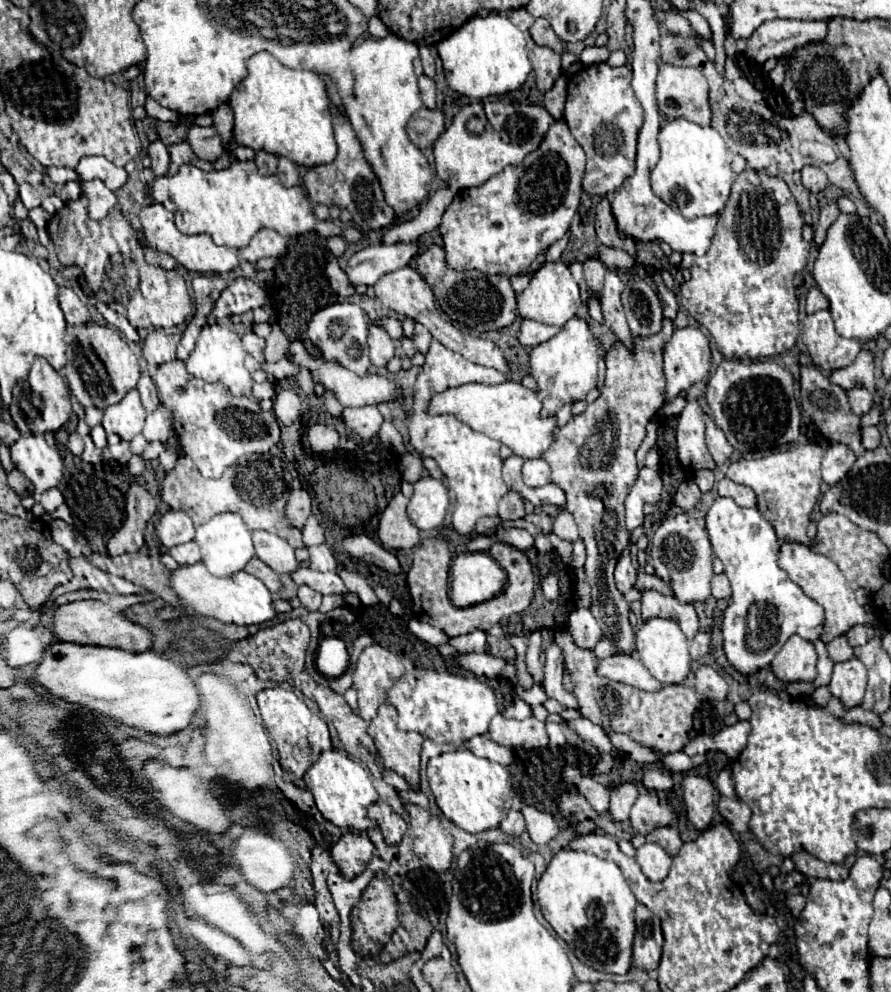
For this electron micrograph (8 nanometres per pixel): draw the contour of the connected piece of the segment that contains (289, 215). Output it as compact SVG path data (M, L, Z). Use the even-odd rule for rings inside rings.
M232 162L226 170L202 172L182 164L174 176L160 176L152 182L152 198L176 216L184 234L208 234L216 244L244 248L260 228L274 228L282 236L298 236L318 230L322 236L338 236L342 230L332 222L320 222L310 210L302 186L284 188L276 176L260 176L254 162Z

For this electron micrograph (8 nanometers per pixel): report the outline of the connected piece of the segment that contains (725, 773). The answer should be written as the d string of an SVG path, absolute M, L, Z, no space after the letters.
M722 770L716 778L716 788L722 796L728 796L732 800L736 800L736 790L734 790L734 780L732 780L732 772L730 770Z

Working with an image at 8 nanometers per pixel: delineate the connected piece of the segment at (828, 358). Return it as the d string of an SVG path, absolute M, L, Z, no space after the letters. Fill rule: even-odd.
M820 310L810 314L802 322L804 334L802 342L808 348L812 362L828 376L830 372L852 364L860 352L860 342L852 338L842 338L834 330L834 320L830 310Z

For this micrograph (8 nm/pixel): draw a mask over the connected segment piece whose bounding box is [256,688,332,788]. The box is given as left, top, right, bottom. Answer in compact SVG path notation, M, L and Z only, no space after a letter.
M284 688L262 690L256 696L256 700L258 700L260 712L262 712L262 720L270 732L272 740L276 742L278 760L280 760L282 770L288 774L290 782L294 782L298 788L306 788L304 780L302 780L304 772L318 760L318 756L324 750L332 748L326 722L318 714L314 714L292 690L284 690Z

